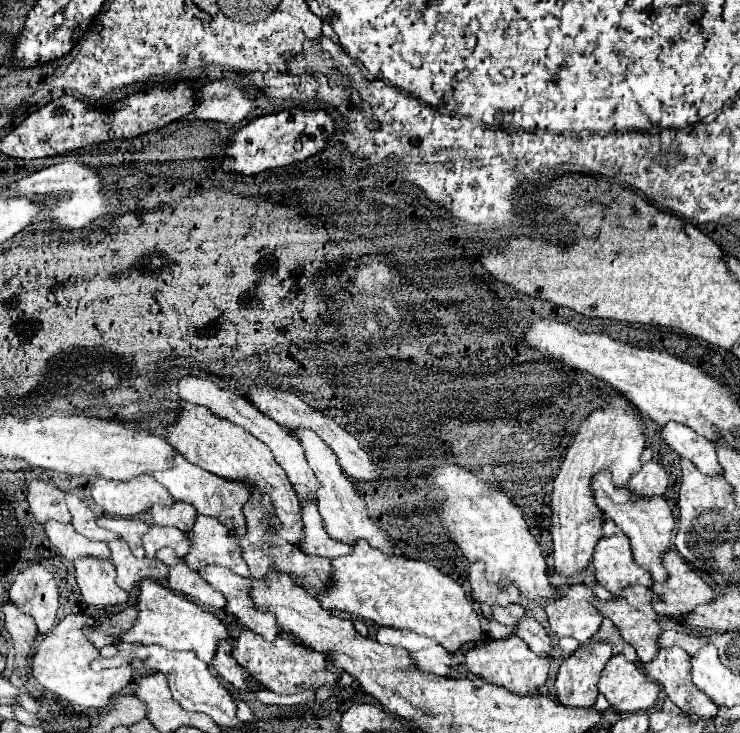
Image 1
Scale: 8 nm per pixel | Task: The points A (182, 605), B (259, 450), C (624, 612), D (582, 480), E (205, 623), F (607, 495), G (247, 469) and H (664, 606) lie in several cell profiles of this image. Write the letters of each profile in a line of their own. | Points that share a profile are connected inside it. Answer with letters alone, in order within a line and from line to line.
A E
B G
C
D
F
H

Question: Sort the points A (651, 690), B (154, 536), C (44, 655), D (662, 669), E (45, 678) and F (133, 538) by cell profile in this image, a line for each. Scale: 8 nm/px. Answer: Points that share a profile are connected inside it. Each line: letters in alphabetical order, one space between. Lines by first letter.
A
B
C E
D
F

